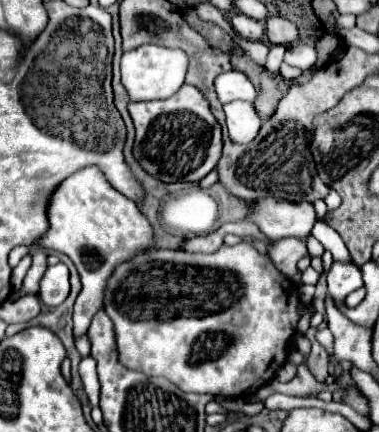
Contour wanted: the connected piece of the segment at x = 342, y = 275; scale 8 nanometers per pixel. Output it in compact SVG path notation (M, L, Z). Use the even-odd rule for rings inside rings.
M333 263L329 275L326 277L329 295L338 304L345 305L345 297L351 291L363 287L363 279L359 267L349 263Z

